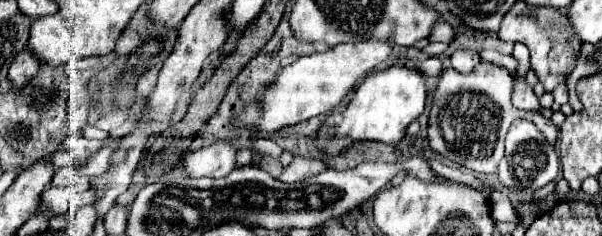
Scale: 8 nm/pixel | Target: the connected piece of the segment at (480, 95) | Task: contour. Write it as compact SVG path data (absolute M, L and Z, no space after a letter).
M479 63L471 73L459 73L455 69L445 69L437 85L433 107L429 115L427 139L431 139L431 149L455 161L461 167L473 169L483 175L497 173L497 165L503 157L503 143L513 119L523 117L533 121L545 135L549 143L557 141L559 129L543 113L523 111L513 107L513 75L499 65Z

